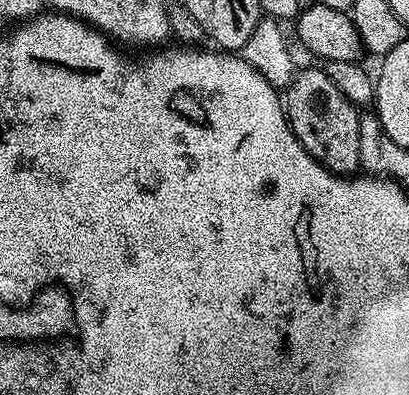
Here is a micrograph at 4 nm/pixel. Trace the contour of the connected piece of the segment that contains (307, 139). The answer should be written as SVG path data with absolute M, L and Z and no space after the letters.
M300 67L296 71L285 89L285 111L293 134L321 166L336 174L351 174L359 168L360 109L341 94L322 67Z

